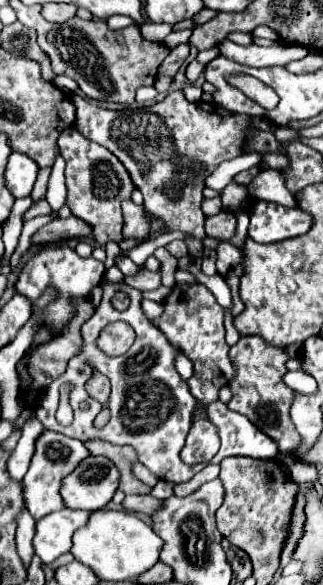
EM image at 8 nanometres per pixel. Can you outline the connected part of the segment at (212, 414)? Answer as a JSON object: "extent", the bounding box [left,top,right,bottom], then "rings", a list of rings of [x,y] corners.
{"extent":[206,403,277,463],"rings":[[[211,403],[206,413],[217,427],[221,442],[219,453],[213,457],[213,463],[219,463],[223,457],[229,455],[247,455],[255,459],[277,457],[275,441],[261,433],[247,417],[231,411],[225,403]]]}

